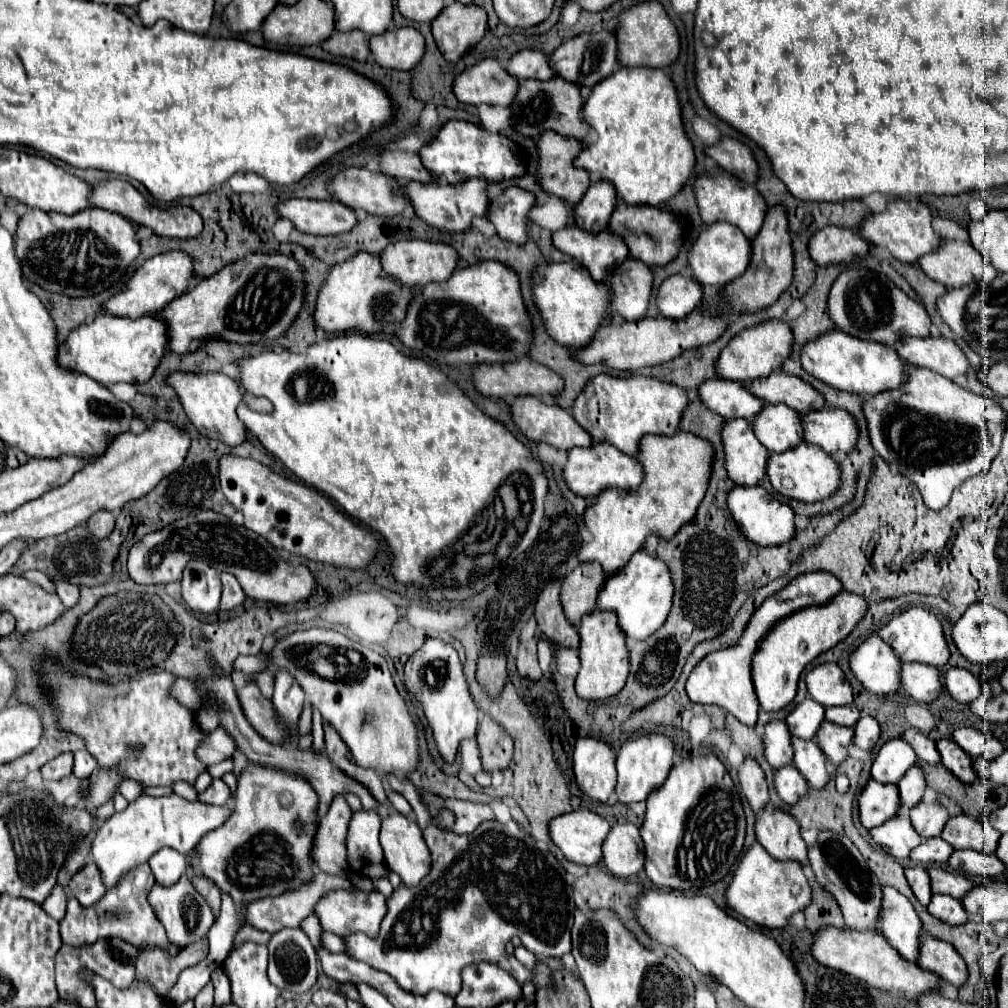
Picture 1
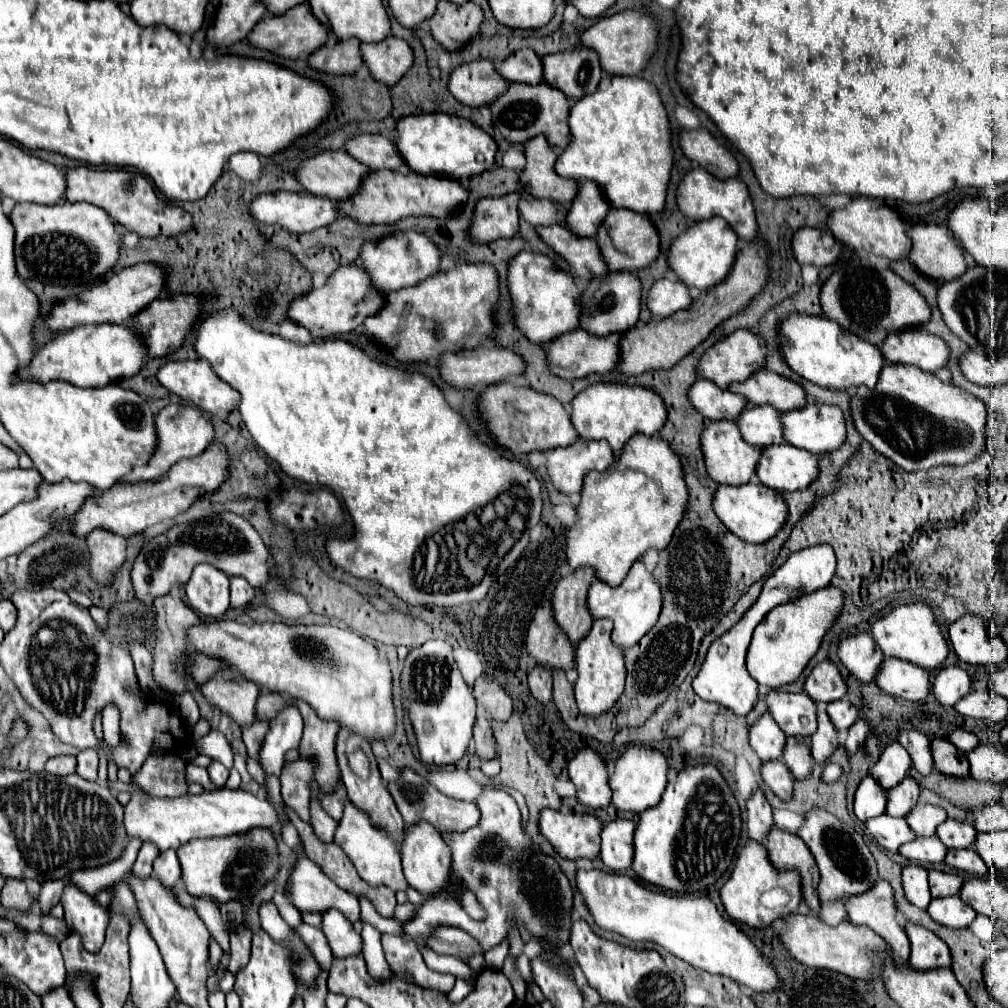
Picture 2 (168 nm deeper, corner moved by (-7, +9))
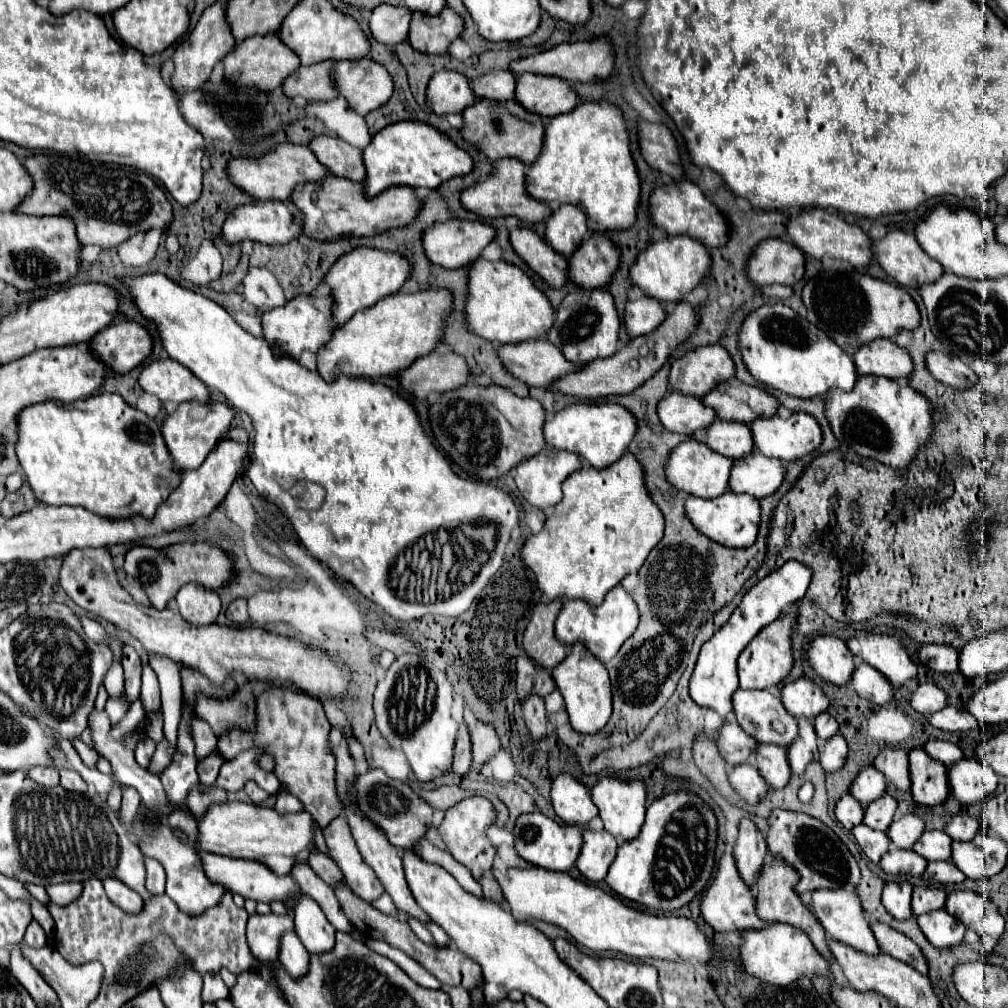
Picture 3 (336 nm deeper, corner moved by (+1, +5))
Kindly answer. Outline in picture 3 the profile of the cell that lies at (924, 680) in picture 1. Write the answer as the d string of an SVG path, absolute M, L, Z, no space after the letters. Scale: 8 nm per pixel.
M859 662L853 676L851 676L851 686L853 690L875 704L885 704L889 702L889 698L893 696L893 686L885 680L885 676L881 672L877 672L875 668L871 668L865 662Z

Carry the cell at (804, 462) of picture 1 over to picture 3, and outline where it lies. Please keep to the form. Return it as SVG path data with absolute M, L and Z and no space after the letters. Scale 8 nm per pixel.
M751 452L741 460L733 460L729 476L729 492L749 494L757 500L771 496L783 482L785 466L781 460Z

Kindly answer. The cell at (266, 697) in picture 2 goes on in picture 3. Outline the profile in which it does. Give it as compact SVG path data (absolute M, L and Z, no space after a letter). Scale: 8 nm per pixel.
M267 690L257 696L257 732L241 732L239 728L233 728L219 738L217 750L227 760L233 760L239 752L249 748L261 748L271 754L275 760L273 774L279 778L281 786L297 796L303 810L325 828L343 810L335 788L335 758L329 752L327 742L329 730L331 724L315 698L285 690Z

